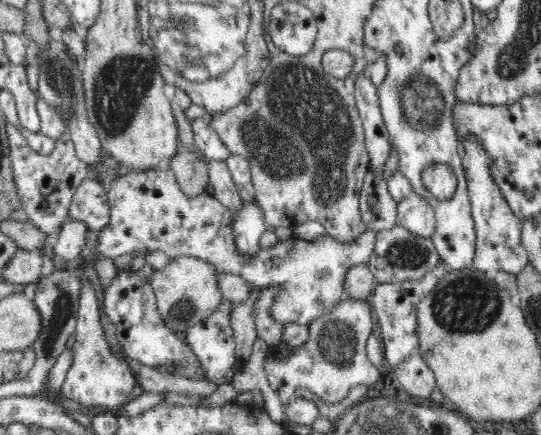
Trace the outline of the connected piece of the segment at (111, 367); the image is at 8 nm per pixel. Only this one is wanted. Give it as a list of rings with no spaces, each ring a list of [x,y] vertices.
[[[80,274],[80,280],[83,280],[83,293],[79,300],[79,310],[76,325],[76,341],[72,344],[72,364],[69,365],[66,372],[64,384],[61,392],[70,398],[70,400],[78,400],[84,406],[90,406],[92,410],[100,408],[100,410],[116,410],[122,406],[126,406],[126,398],[130,394],[130,390],[136,386],[134,376],[130,372],[130,368],[126,368],[126,362],[120,362],[120,358],[116,358],[104,338],[104,330],[100,326],[100,314],[98,306],[98,298],[94,285],[88,279],[88,276]]]

